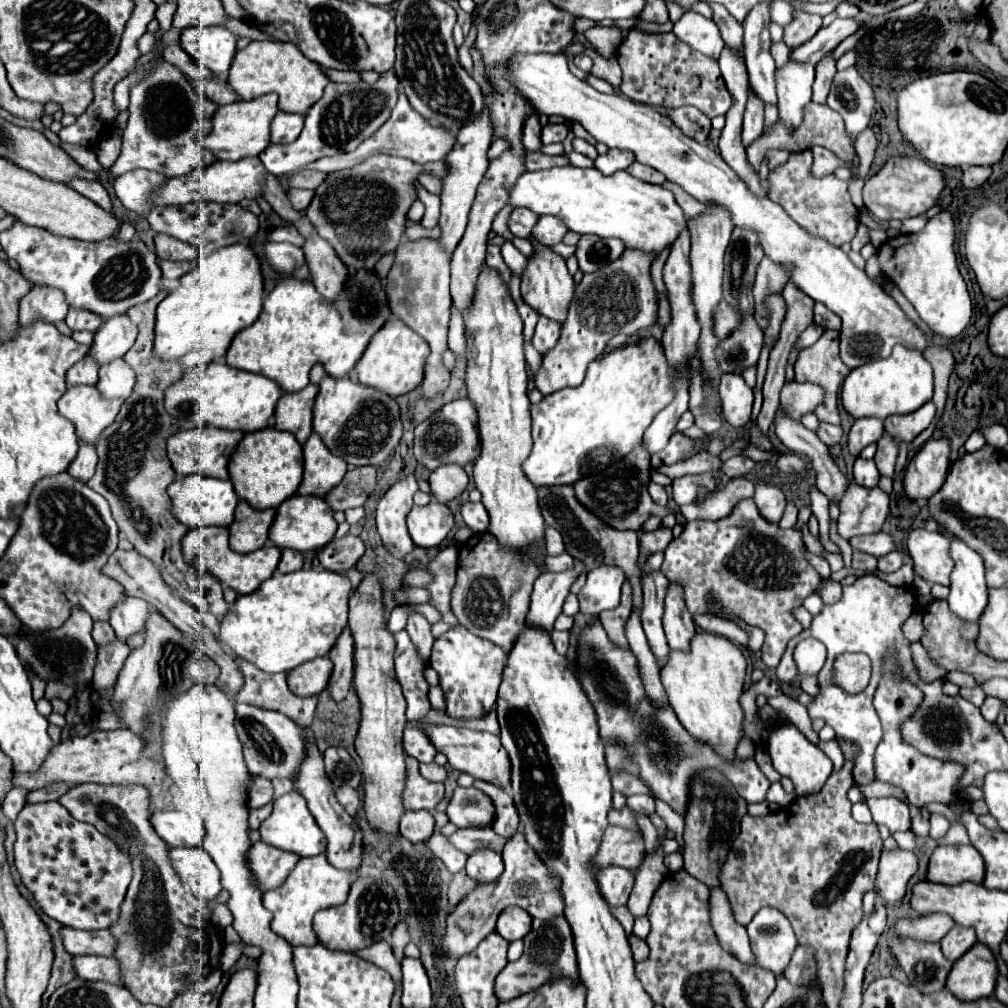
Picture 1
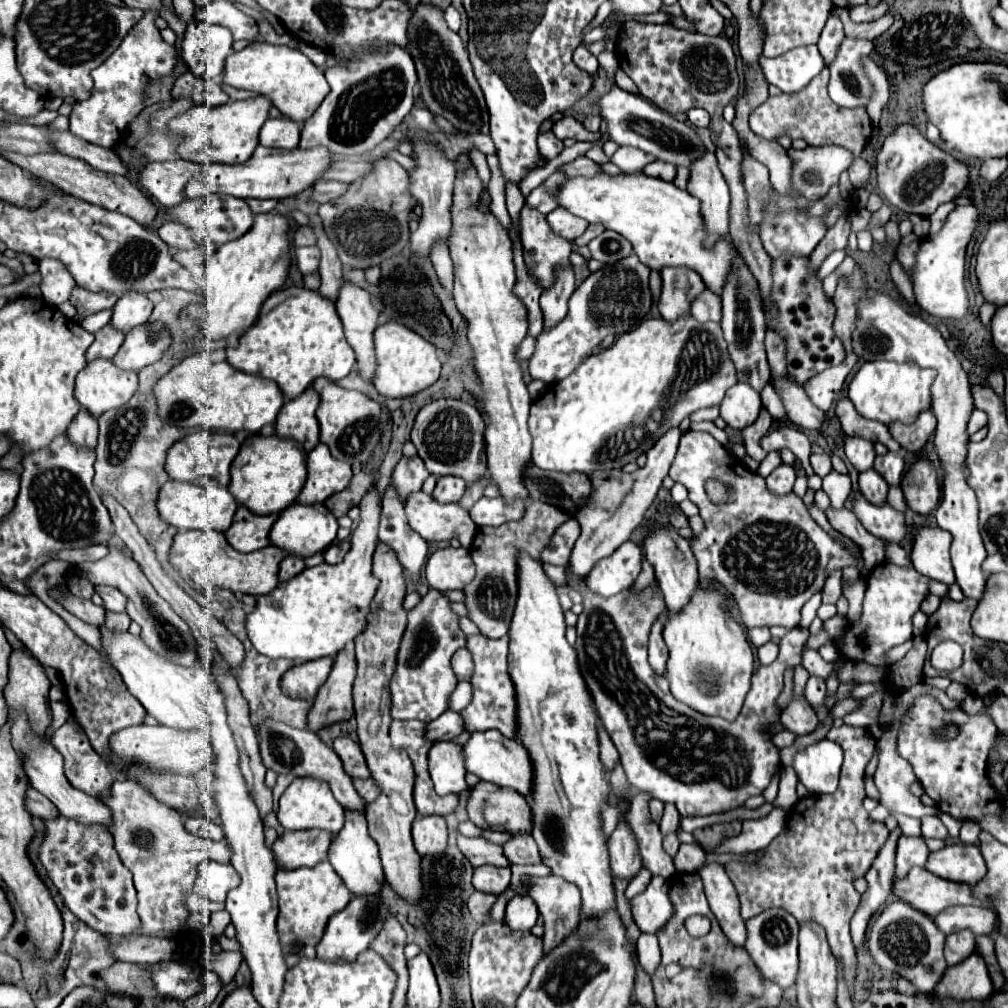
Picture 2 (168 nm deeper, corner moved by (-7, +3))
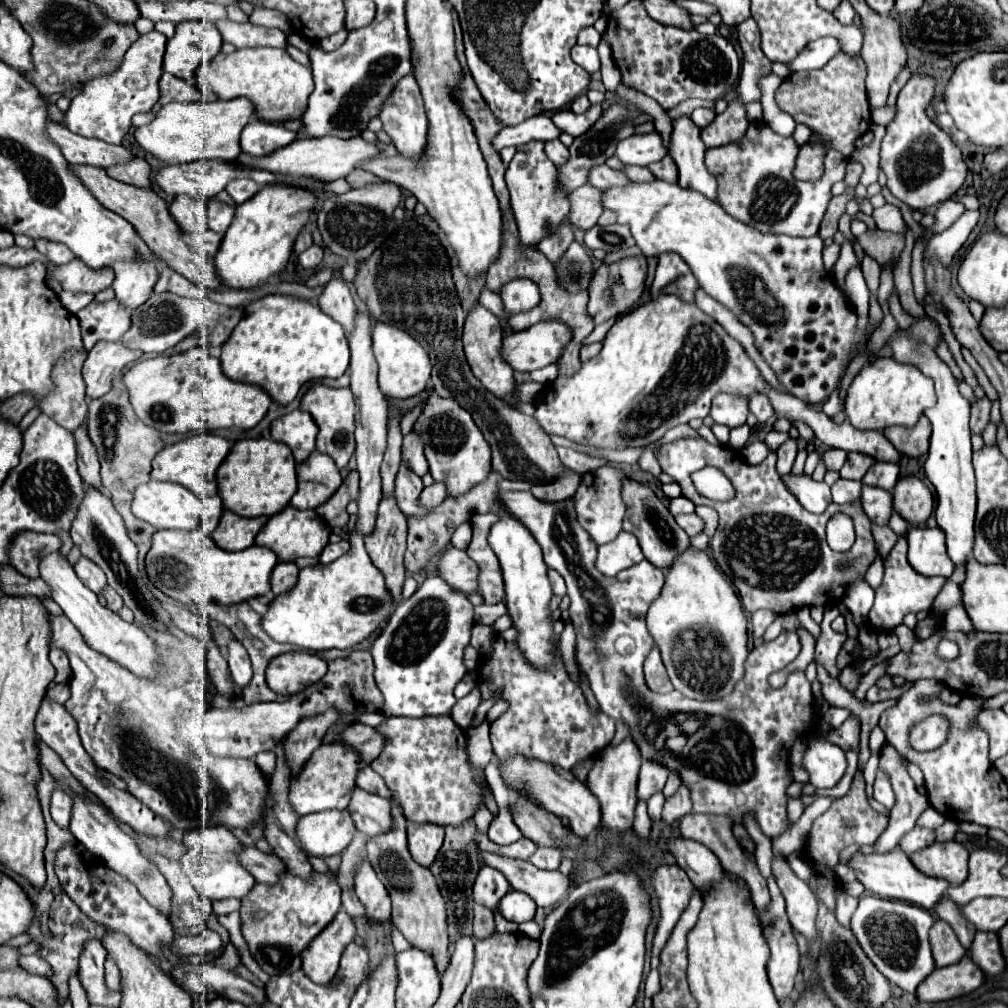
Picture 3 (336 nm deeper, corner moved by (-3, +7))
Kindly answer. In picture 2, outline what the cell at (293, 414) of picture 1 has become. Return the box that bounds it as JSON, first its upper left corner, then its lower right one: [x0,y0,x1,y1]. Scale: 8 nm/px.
[276,388,320,452]

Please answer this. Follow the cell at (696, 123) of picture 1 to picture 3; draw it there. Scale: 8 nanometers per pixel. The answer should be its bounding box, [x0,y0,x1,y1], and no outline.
[690,108,716,128]

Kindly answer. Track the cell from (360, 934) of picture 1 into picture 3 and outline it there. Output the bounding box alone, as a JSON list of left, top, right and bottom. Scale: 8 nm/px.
[302,910,356,984]

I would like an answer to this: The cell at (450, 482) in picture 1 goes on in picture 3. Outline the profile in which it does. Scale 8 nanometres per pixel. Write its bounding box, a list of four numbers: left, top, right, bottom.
[418,482,446,508]

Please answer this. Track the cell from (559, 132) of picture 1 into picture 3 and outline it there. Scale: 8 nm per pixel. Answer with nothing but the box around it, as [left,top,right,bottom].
[552,104,602,136]

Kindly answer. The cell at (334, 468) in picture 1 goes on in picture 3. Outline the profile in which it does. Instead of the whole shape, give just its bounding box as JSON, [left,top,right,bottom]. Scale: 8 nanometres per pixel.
[290,452,342,510]

